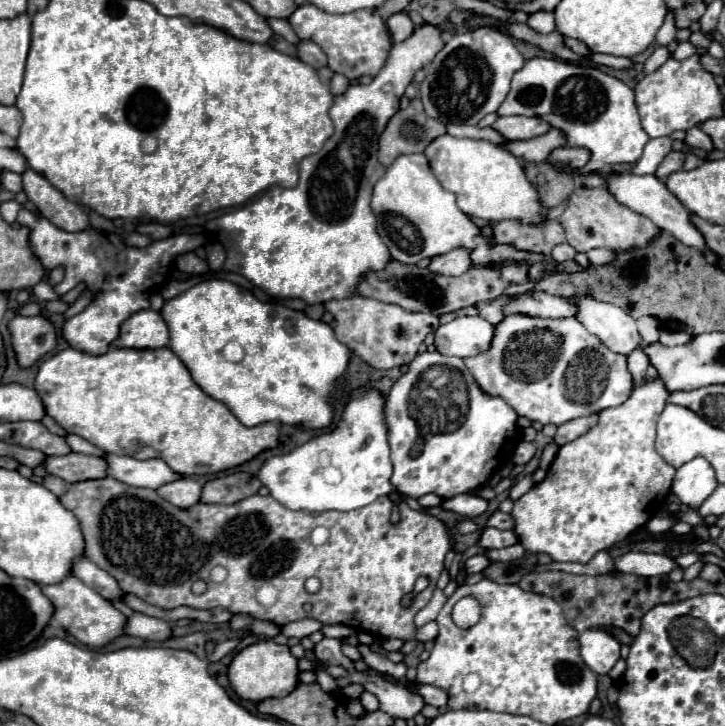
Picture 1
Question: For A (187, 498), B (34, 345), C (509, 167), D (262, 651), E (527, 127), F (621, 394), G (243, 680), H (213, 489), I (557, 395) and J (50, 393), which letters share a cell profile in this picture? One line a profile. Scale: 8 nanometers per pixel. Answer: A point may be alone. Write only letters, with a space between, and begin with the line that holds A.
A
B
C
D G
E
F I
H
J

